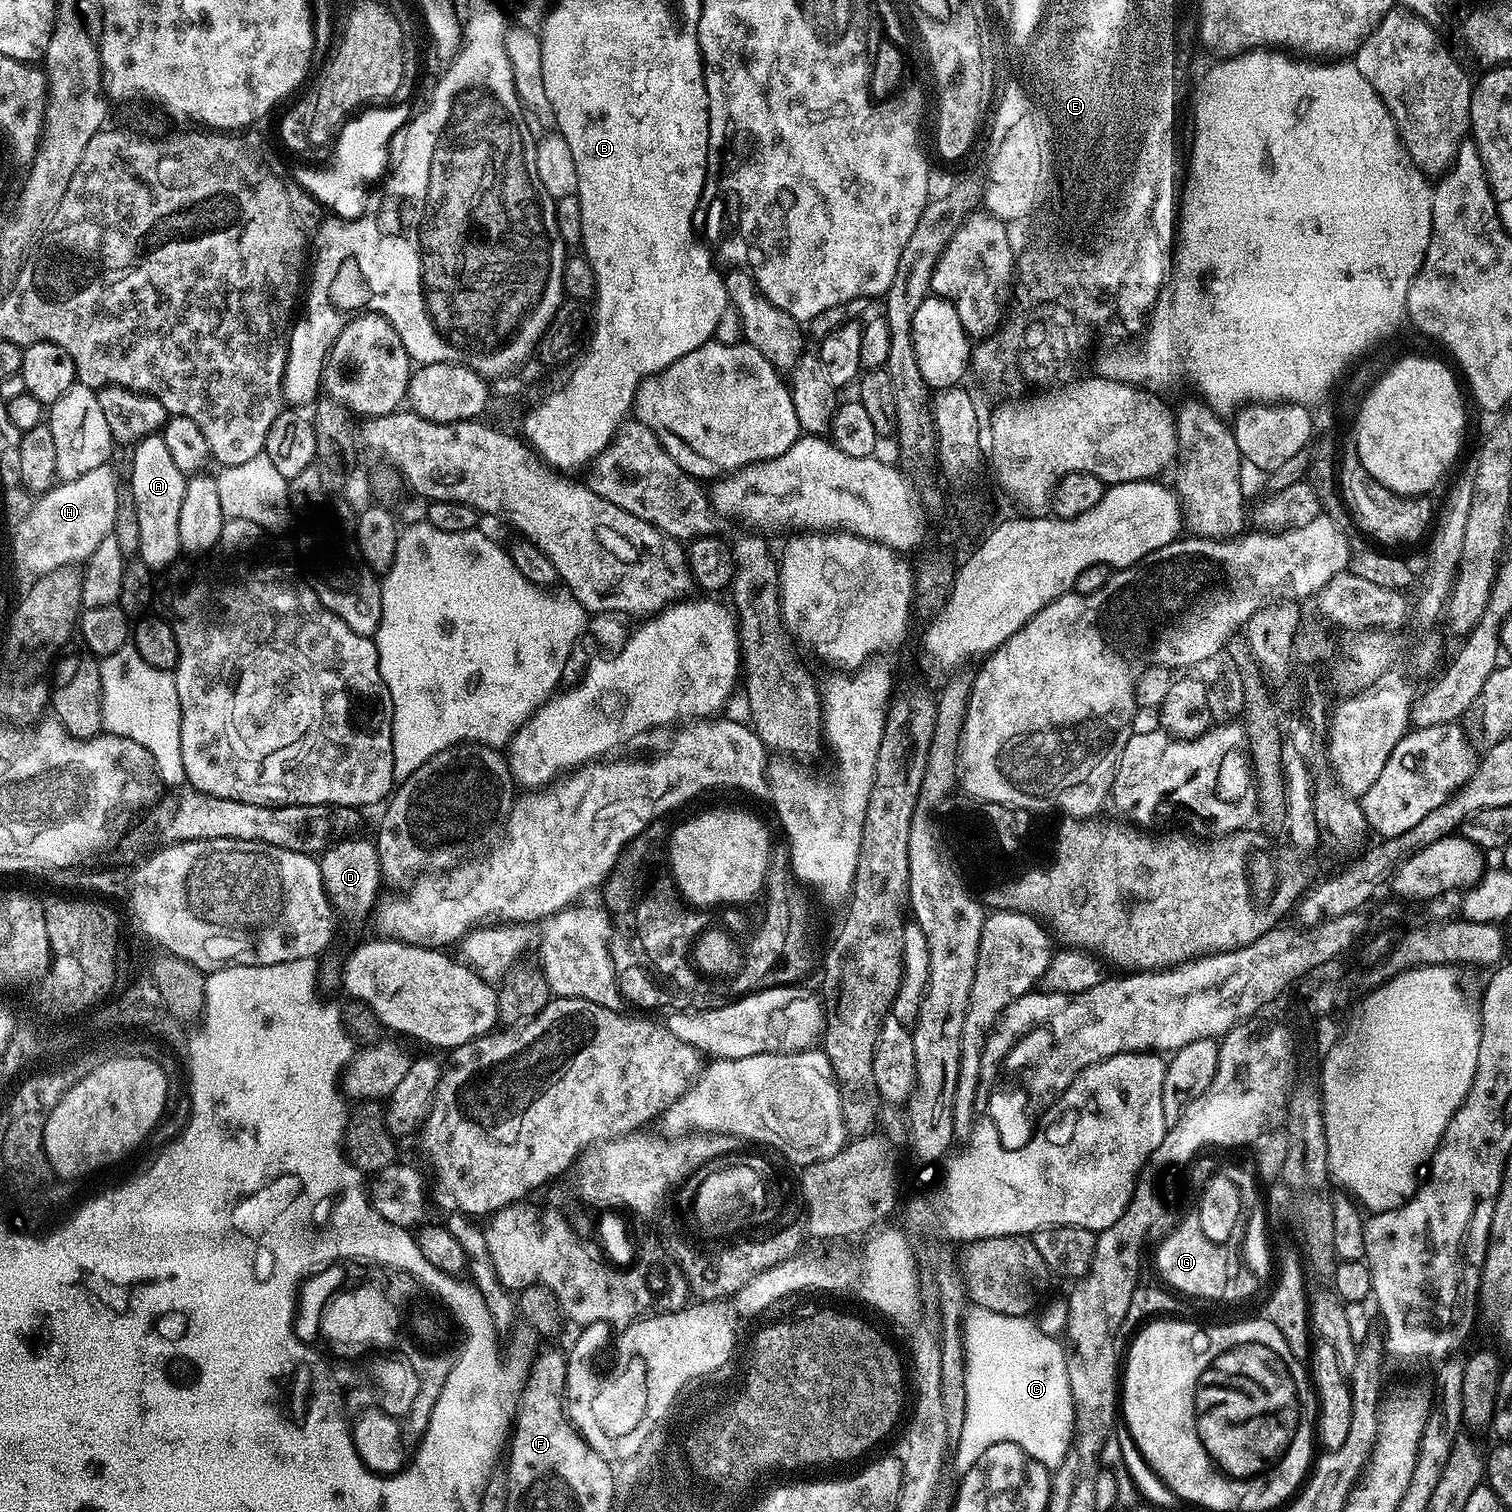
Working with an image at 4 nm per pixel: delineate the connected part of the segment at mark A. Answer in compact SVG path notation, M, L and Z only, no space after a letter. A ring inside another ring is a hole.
M163 435L147 436L131 449L132 497L130 503L138 514L138 560L149 572L159 574L182 556L178 538L178 517L182 514L182 498L186 498L186 473L174 466L174 458Z

